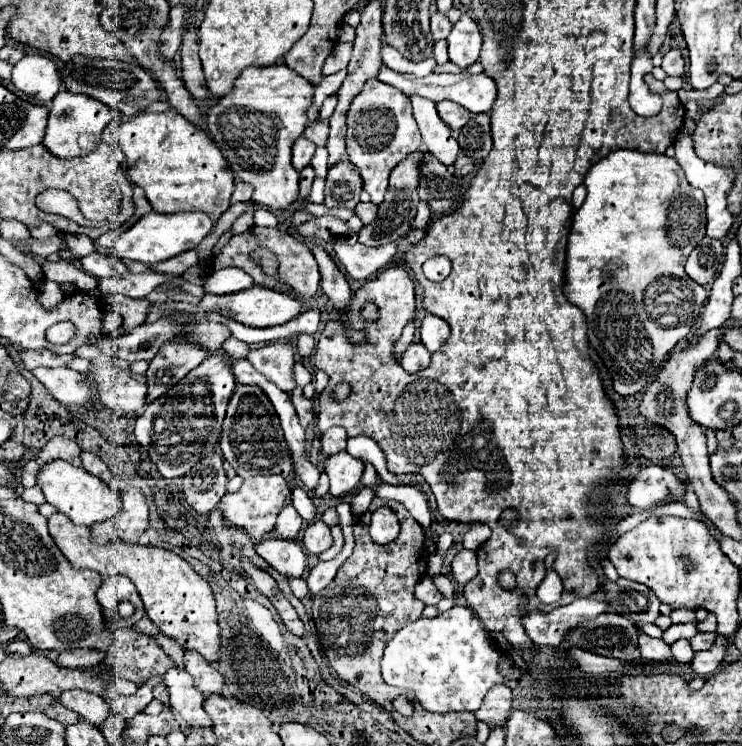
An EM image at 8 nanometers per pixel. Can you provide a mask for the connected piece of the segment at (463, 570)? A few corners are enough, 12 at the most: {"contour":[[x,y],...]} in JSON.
{"contour":[[460,550],[452,562],[454,580],[464,586],[476,576],[476,552]]}

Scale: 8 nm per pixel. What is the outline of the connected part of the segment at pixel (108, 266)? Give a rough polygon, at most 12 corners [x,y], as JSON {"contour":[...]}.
{"contour":[[110,254],[84,256],[82,268],[98,278],[128,274]]}

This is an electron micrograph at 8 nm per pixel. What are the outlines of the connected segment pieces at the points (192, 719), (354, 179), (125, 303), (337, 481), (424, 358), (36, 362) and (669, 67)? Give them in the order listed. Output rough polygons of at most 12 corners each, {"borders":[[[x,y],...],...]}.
{"borders":[[[188,672],[164,676],[174,708],[188,726],[212,728],[206,696]],[[344,160],[328,170],[326,200],[354,208],[360,202],[362,178]],[[122,294],[106,298],[110,310],[122,316],[126,332],[140,326],[150,314],[146,298]],[[346,452],[324,460],[330,494],[356,490],[364,464]],[[412,342],[400,366],[408,374],[430,364],[430,352],[422,342]],[[22,350],[26,370],[38,366],[66,366],[72,356],[50,350]],[[672,48],[662,68],[668,76],[684,76],[684,58]]]}

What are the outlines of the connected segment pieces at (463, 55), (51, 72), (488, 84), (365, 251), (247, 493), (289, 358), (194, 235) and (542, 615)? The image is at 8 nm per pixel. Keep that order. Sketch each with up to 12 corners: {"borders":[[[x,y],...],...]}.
{"borders":[[[464,12],[448,40],[448,60],[466,70],[482,36]],[[26,54],[12,84],[40,102],[52,102],[60,76],[50,58]],[[388,66],[378,78],[432,102],[452,100],[472,114],[490,112],[496,84],[482,74],[414,78]],[[396,242],[368,248],[334,244],[354,280],[376,276],[390,264]],[[252,476],[224,494],[224,520],[262,540],[290,490],[282,476]],[[286,342],[252,348],[248,360],[284,392],[296,388],[296,348]],[[200,210],[150,212],[114,252],[144,264],[196,248],[214,228]],[[578,598],[552,612],[522,614],[538,646],[560,646],[562,636],[608,604]]]}

